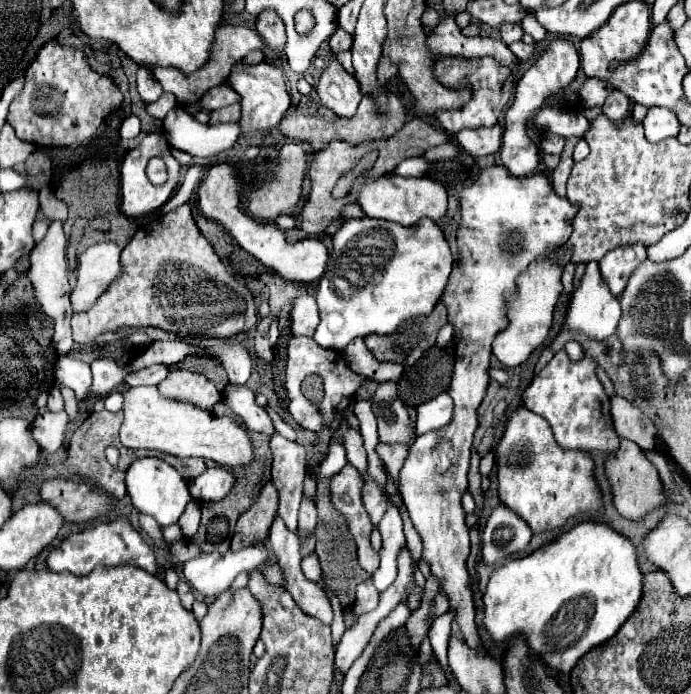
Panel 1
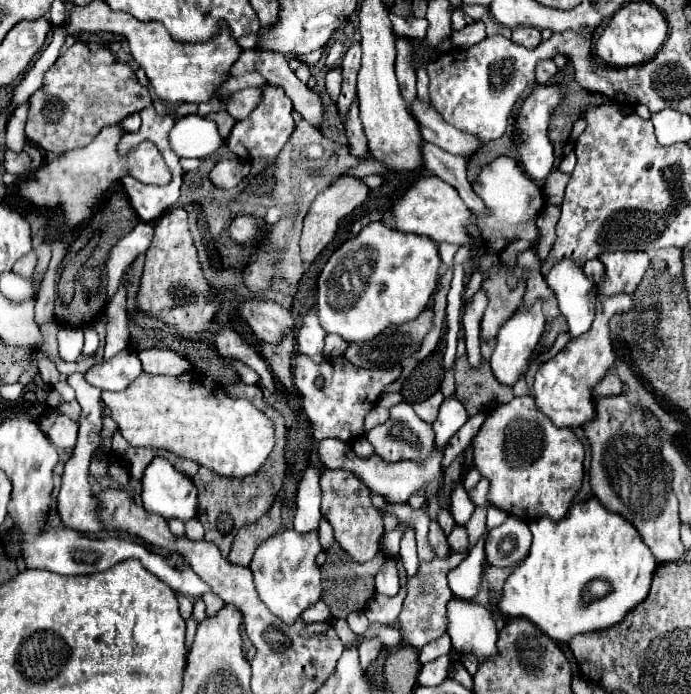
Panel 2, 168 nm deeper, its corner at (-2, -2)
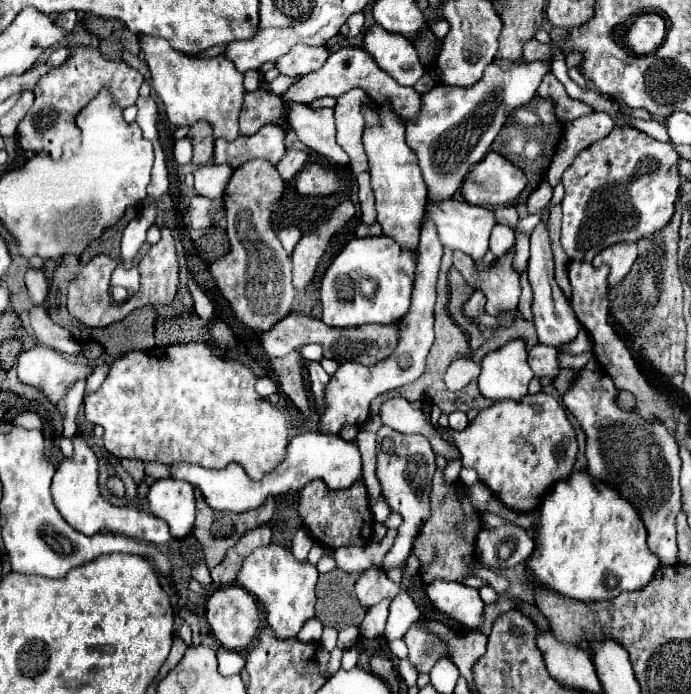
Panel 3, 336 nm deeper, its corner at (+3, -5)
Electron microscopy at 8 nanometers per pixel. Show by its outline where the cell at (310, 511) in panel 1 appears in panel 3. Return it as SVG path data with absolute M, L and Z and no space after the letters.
M273 543L265 549L257 549L255 553L251 553L245 559L245 565L235 581L235 585L245 587L257 597L259 603L265 605L267 623L279 639L297 637L305 621L315 615L315 583L317 569L313 565L293 559L293 553L289 549L283 549Z

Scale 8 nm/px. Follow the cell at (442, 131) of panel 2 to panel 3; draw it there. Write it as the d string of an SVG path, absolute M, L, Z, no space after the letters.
M345 45L345 47L337 49L335 53L331 53L321 69L309 71L305 75L297 75L295 83L289 85L281 97L285 101L293 101L293 103L311 103L311 101L325 97L325 95L339 97L339 95L351 91L353 87L361 87L379 105L385 105L385 103L393 105L391 109L397 109L397 113L401 113L403 119L413 119L419 113L421 97L417 95L417 91L413 87L403 87L397 81L393 81L393 77L389 77L373 61L373 57L369 57L369 53L365 53L361 47L353 47L353 45Z

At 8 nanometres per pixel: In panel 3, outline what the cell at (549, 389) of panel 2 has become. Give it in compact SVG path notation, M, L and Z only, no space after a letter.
M537 343L531 351L529 351L529 367L533 369L535 377L543 377L543 375L551 375L557 377L559 369L557 369L557 349Z

